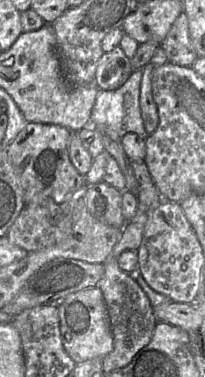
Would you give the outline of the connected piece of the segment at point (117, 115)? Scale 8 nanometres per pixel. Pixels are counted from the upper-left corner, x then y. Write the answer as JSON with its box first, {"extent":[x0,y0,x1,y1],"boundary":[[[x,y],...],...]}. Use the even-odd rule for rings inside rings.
{"extent":[89,69,147,138],"boundary":[[[142,69],[134,70],[128,80],[116,90],[98,89],[89,125],[106,125],[117,132],[121,138],[126,133],[136,133],[142,138],[147,136],[140,110],[140,86]],[[126,93],[133,97],[133,105],[124,108]]]}

